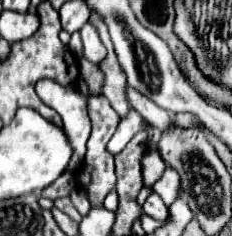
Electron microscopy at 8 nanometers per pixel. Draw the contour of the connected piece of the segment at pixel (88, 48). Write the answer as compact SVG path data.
M87 23L87 25L81 29L81 39L83 42L83 57L87 59L87 61L91 61L91 63L99 63L99 61L105 57L107 51L105 51L105 45L101 43L95 27Z

